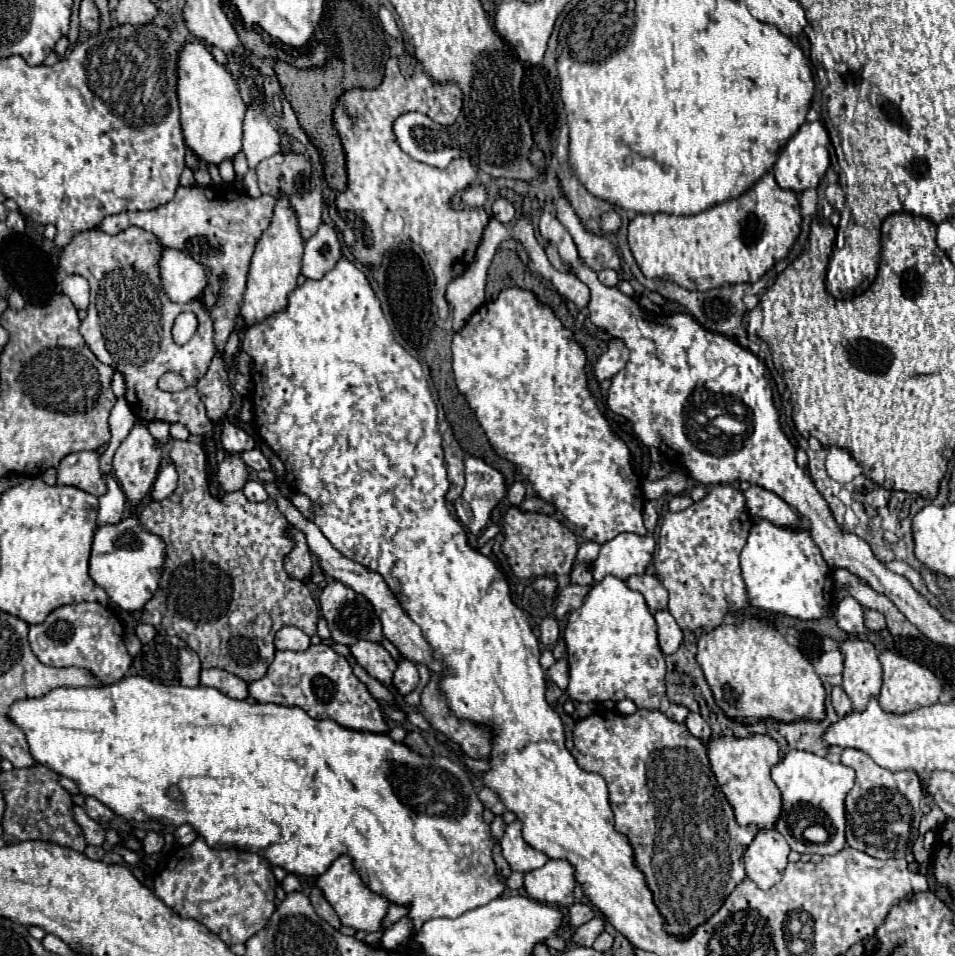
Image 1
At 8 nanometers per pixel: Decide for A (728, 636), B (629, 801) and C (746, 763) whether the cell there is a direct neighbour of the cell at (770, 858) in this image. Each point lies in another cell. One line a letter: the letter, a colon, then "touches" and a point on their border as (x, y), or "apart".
A: apart
B: touches (744, 852)
C: touches (766, 829)

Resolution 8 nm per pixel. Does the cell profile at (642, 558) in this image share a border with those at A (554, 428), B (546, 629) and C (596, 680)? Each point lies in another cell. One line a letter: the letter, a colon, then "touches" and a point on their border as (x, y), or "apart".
A: touches (633, 532)
B: apart
C: touches (613, 576)

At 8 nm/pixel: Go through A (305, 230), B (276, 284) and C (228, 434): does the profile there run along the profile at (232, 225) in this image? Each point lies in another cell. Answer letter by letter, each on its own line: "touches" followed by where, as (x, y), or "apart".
A: touches (269, 194)
B: touches (252, 256)
C: apart

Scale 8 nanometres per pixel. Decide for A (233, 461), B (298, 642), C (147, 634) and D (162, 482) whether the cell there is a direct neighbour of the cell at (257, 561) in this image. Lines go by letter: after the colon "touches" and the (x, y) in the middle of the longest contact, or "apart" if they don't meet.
A: touches (233, 491)
B: touches (286, 626)
C: touches (149, 624)
D: touches (175, 487)

